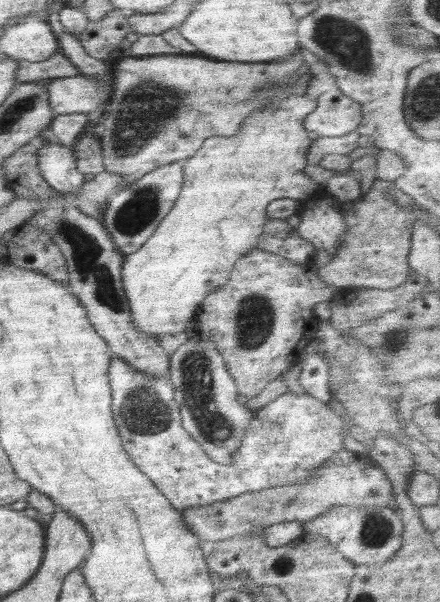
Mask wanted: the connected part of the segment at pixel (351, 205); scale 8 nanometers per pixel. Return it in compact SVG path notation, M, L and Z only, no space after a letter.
M377 179L370 191L363 193L352 202L342 203L340 211L344 213L346 232L342 234L342 246L338 254L325 266L318 268L318 274L324 282L343 289L374 288L389 290L404 283L412 273L407 262L412 245L414 218L423 215L420 211L410 211L386 197L386 189L394 183Z

